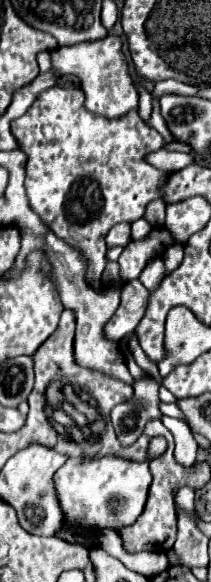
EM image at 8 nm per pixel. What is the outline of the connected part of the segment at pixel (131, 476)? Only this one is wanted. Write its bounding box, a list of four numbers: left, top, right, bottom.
[54,456,152,548]

